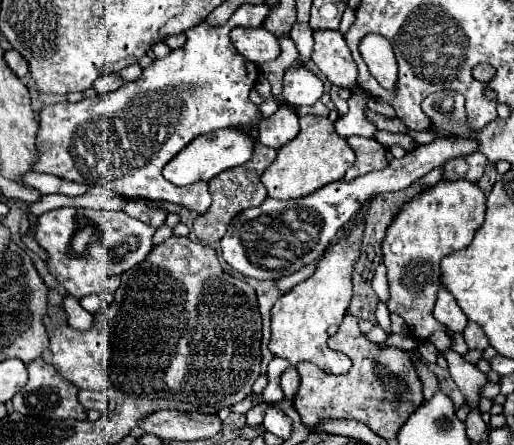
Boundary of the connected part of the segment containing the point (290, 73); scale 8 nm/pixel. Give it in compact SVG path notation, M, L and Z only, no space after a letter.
M303 64L291 66L283 74L283 98L289 104L315 104L323 94L323 82Z

